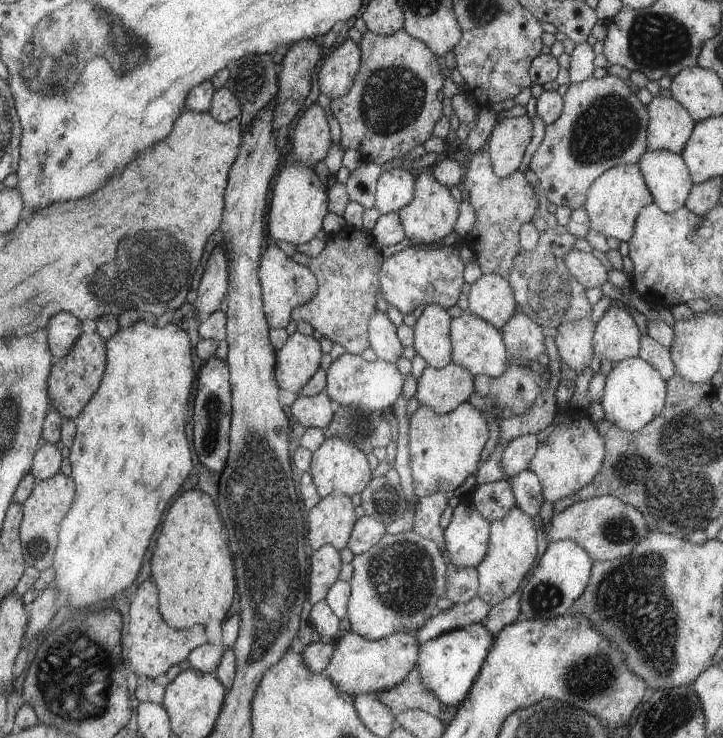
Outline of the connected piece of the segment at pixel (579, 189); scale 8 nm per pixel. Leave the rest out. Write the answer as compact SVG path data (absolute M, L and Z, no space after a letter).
M607 75L597 79L592 76L580 84L570 84L563 96L562 116L550 126L545 126L544 138L530 160L529 169L538 176L540 187L550 204L566 206L572 211L584 208L590 186L601 174L615 166L636 164L641 160L642 154L646 153L646 124L646 106L632 94L630 86L620 77Z

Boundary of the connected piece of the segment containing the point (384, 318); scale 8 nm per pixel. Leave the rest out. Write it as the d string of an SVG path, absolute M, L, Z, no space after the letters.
M376 312L368 323L370 347L380 360L396 365L403 357L403 344L396 334L397 327L384 312Z

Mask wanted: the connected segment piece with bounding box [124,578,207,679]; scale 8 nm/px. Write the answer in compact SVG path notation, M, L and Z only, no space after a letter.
M150 578L138 586L134 600L130 604L130 622L126 624L124 642L128 669L141 679L158 678L164 672L170 673L172 666L178 668L185 666L189 654L207 643L206 632L204 632L202 625L178 630L166 624L165 619L159 613L157 583Z

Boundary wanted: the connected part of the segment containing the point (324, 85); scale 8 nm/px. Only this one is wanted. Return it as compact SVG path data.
M344 40L336 50L328 54L328 58L318 71L320 92L330 100L346 96L353 88L355 76L360 70L360 48L358 43Z

